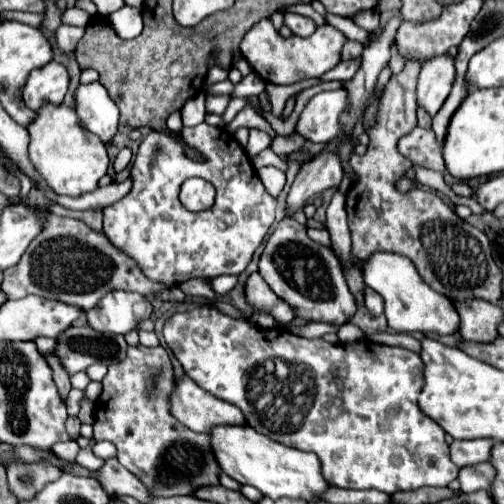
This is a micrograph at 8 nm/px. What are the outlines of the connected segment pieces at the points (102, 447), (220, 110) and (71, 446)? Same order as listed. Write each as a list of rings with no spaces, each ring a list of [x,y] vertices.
[[[100,441],[100,443],[94,443],[94,447],[92,447],[92,451],[94,451],[94,455],[96,457],[100,457],[100,459],[112,459],[112,457],[116,457],[116,447],[112,445],[112,443],[108,443],[108,441]]]
[[[212,95],[206,97],[206,111],[207,113],[222,115],[228,106],[230,97],[225,95]]]
[[[66,441],[66,443],[56,443],[56,447],[52,449],[54,455],[66,459],[66,461],[74,461],[80,453],[80,445],[76,441]]]

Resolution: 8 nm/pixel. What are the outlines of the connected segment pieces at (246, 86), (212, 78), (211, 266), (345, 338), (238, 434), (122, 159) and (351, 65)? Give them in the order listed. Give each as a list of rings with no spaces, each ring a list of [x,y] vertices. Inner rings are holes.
[[[252,71],[252,73],[248,73],[236,87],[234,87],[234,95],[232,97],[250,97],[250,95],[260,95],[262,91],[264,91],[264,87],[266,87],[266,83],[264,83],[264,79],[256,73],[256,71]]]
[[[210,65],[210,71],[208,71],[208,75],[206,75],[206,85],[214,85],[214,83],[218,83],[218,81],[224,81],[226,77],[228,77],[228,71],[220,69],[218,65]]]
[[[200,123],[196,127],[182,127],[180,135],[186,145],[202,153],[204,163],[188,159],[184,155],[184,147],[176,143],[170,135],[150,131],[150,135],[142,139],[134,163],[130,165],[130,177],[132,177],[130,193],[104,209],[104,235],[116,247],[120,247],[120,251],[132,255],[132,259],[138,263],[138,267],[144,271],[148,279],[168,287],[172,287],[174,283],[184,283],[194,277],[210,279],[216,275],[240,275],[250,263],[262,239],[266,237],[268,229],[272,227],[274,211],[276,211],[276,199],[262,185],[256,169],[252,167],[252,159],[240,147],[240,143],[226,133],[226,129]],[[190,177],[202,177],[216,187],[216,201],[210,209],[192,213],[184,209],[184,205],[180,203],[178,199],[180,185]]]
[[[346,323],[346,325],[342,325],[338,329],[336,335],[338,335],[340,343],[356,343],[356,341],[360,341],[364,337],[364,331],[354,323]]]
[[[214,427],[210,435],[214,455],[222,471],[244,485],[260,489],[270,499],[290,497],[304,501],[322,501],[322,495],[332,487],[320,471],[322,467],[316,453],[286,447],[260,435],[252,427]]]
[[[129,148],[122,149],[113,162],[114,171],[118,173],[125,169],[130,164],[132,158],[133,154]]]
[[[350,59],[350,61],[340,61],[332,71],[328,71],[322,81],[330,81],[330,79],[340,79],[346,81],[350,77],[356,75],[356,71],[360,69],[360,59]]]

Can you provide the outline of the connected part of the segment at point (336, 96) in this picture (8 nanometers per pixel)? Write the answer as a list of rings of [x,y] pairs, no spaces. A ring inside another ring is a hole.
[[[322,91],[312,97],[302,111],[296,131],[314,143],[328,143],[340,135],[344,125],[340,123],[340,115],[348,111],[348,91]]]

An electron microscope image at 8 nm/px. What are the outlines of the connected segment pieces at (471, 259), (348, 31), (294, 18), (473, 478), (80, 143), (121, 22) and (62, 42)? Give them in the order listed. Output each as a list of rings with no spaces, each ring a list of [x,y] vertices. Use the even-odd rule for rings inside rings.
[[[406,59],[404,69],[390,77],[378,103],[376,121],[366,129],[370,137],[368,151],[362,157],[356,155],[350,159],[350,165],[358,175],[346,195],[352,253],[358,261],[368,261],[380,251],[404,255],[414,263],[424,283],[448,297],[452,303],[468,299],[500,303],[502,275],[492,259],[488,237],[460,219],[434,191],[414,189],[410,193],[398,193],[394,187],[396,177],[412,167],[412,163],[398,153],[396,143],[416,127],[416,79],[420,69],[420,61]]]
[[[326,13],[325,19],[328,24],[340,30],[347,37],[347,39],[364,43],[369,36],[369,33],[367,33],[366,30],[359,28],[348,17],[344,18],[338,15]]]
[[[284,13],[284,25],[298,37],[310,37],[316,31],[314,21],[298,13]]]
[[[478,463],[478,465],[472,465],[472,467],[464,467],[460,469],[460,489],[464,493],[472,493],[472,491],[480,491],[480,489],[490,489],[492,487],[492,481],[496,477],[496,469],[492,467],[492,463]]]
[[[52,103],[48,107],[42,107],[38,111],[36,123],[28,127],[28,133],[30,159],[58,195],[80,197],[88,191],[98,189],[98,181],[102,175],[106,175],[110,159],[106,155],[104,143],[96,139],[96,135],[92,135],[88,129],[84,129],[84,125],[80,125],[80,119],[76,119],[76,111],[72,111],[72,107]]]
[[[124,5],[120,11],[114,13],[114,27],[122,39],[132,39],[132,37],[140,35],[140,31],[142,31],[140,9]]]
[[[60,25],[60,27],[54,31],[56,49],[62,51],[62,53],[66,53],[66,55],[76,53],[76,43],[82,39],[82,35],[84,35],[84,29],[80,29],[80,27]]]

